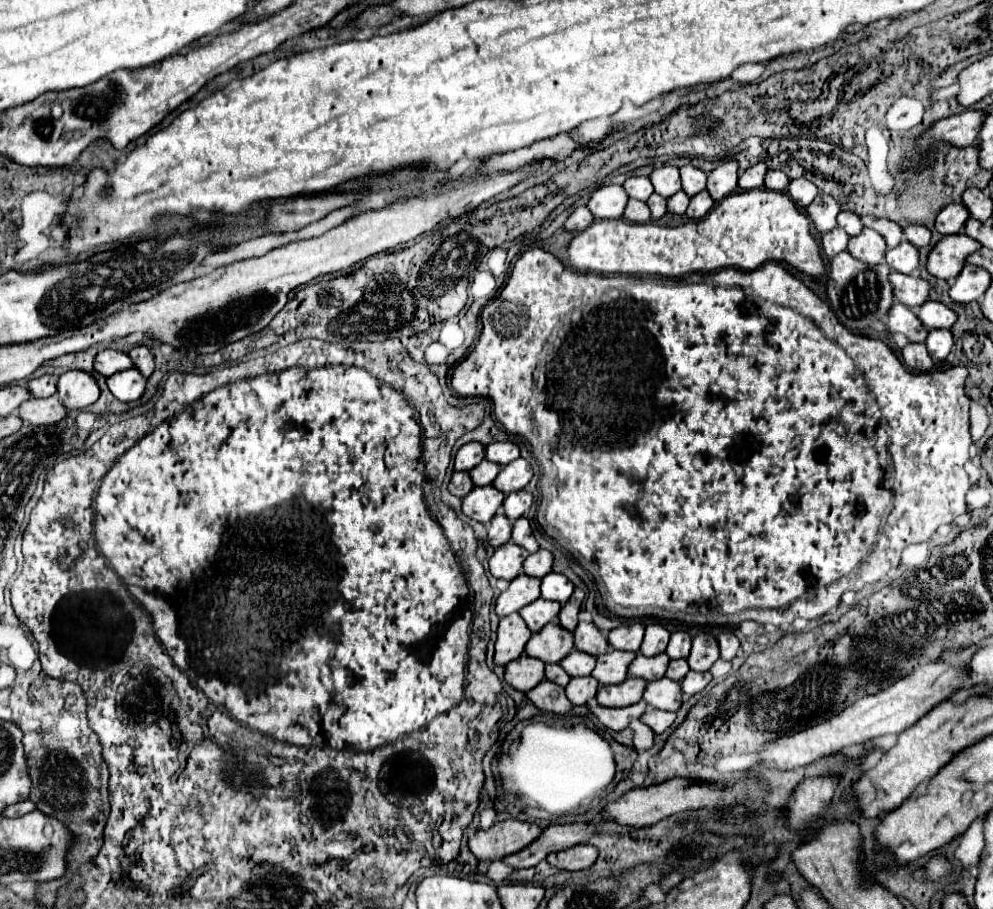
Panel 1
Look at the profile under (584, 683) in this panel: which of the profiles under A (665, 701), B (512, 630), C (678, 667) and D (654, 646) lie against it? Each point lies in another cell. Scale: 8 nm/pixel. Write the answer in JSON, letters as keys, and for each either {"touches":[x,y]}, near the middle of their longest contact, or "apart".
{"A":"apart","B":"apart","C":"apart","D":"apart"}

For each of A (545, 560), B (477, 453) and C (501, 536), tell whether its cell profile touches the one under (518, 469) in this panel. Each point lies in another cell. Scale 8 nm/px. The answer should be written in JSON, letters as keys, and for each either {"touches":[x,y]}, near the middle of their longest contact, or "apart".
{"A":"apart","B":"apart","C":"apart"}

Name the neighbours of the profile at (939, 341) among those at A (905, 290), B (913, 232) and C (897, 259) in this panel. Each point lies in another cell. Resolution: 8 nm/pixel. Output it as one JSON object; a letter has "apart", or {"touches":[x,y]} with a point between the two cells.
{"A":"apart","B":"apart","C":"apart"}

